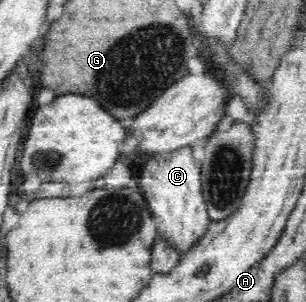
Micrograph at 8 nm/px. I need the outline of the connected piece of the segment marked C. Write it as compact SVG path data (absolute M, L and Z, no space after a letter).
M182 146L169 153L155 153L141 171L139 189L148 201L151 213L161 221L157 225L158 238L152 254L155 273L173 271L193 242L205 235L211 219L204 199L201 171L202 165L193 157L190 146Z

